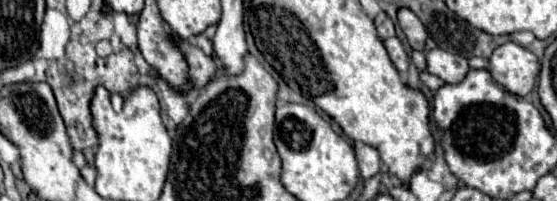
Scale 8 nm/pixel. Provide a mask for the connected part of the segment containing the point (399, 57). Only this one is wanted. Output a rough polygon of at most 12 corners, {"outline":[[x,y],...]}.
{"outline":[[394,35],[384,41],[394,67],[408,71],[408,53]]}

